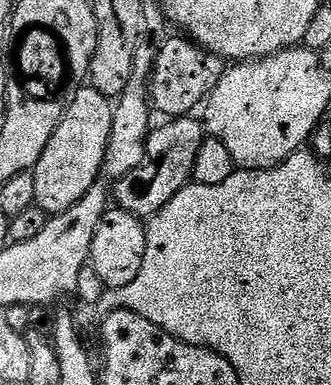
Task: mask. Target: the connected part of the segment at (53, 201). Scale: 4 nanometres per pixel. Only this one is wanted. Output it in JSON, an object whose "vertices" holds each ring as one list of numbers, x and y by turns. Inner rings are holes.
{"vertices":[[80,86,71,93,67,104,54,130,54,138,46,142,42,158,38,158,32,169,35,207,44,214,70,210,70,206,74,206,74,202,78,202,78,198,90,190,90,186,97,184,108,149,113,101,103,96,97,88]]}

